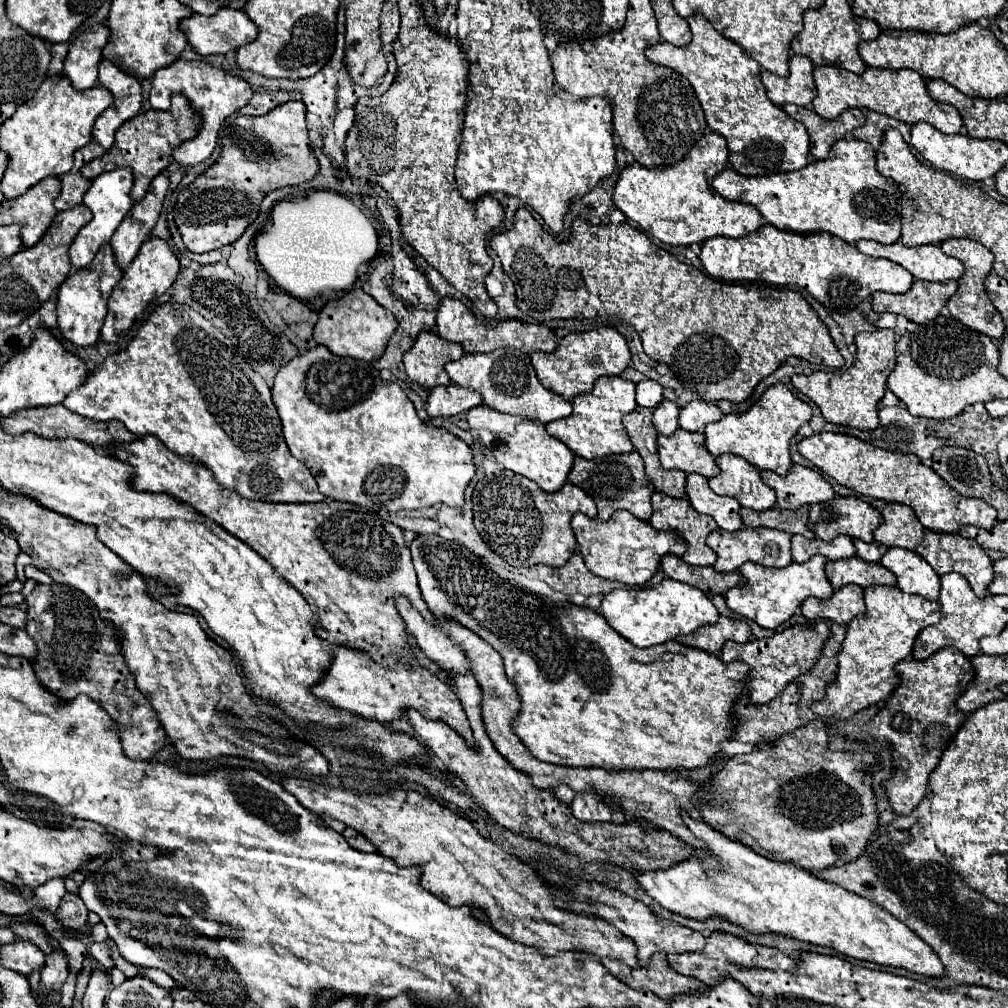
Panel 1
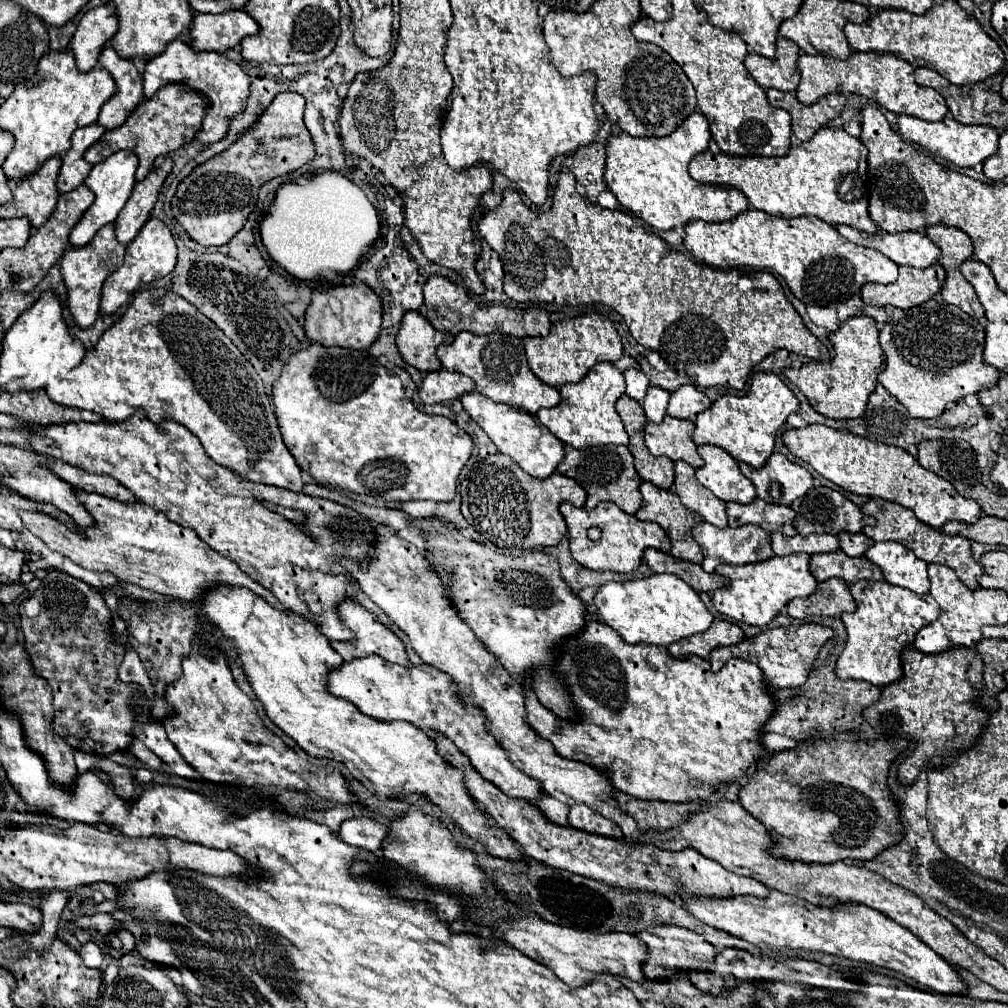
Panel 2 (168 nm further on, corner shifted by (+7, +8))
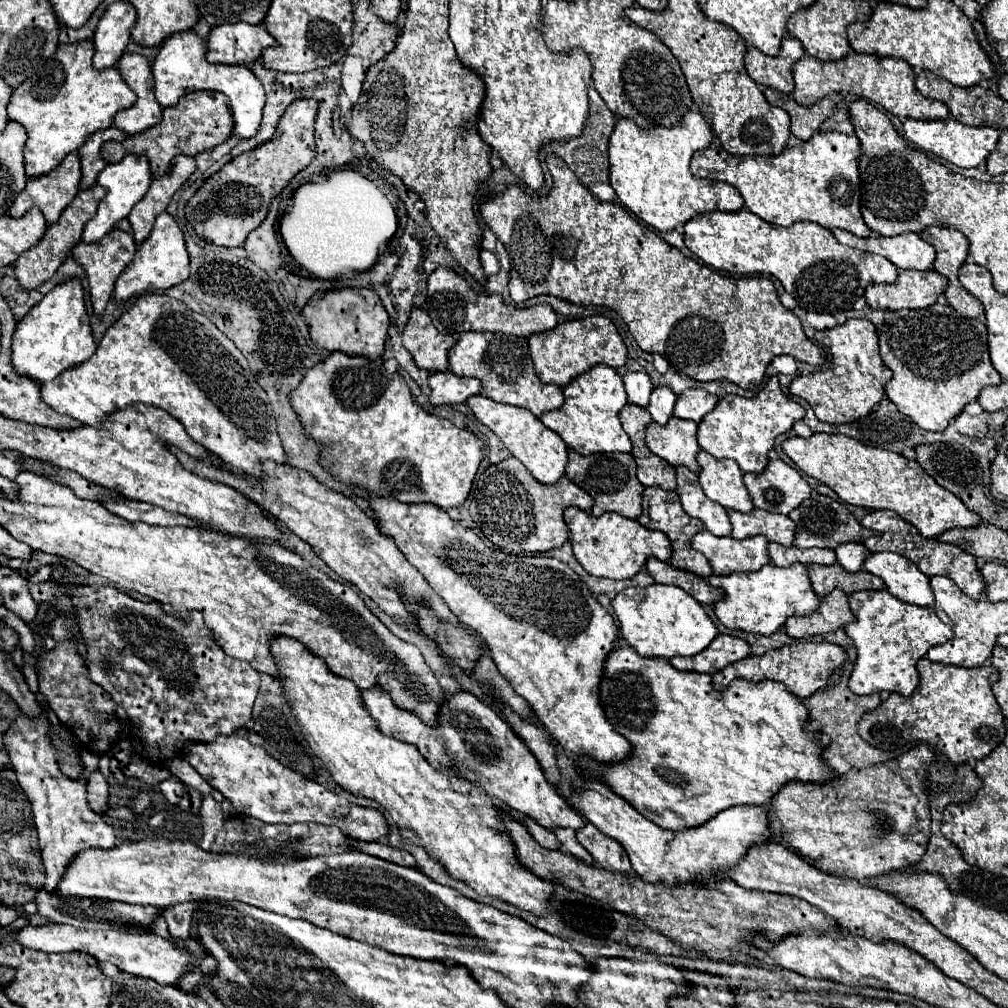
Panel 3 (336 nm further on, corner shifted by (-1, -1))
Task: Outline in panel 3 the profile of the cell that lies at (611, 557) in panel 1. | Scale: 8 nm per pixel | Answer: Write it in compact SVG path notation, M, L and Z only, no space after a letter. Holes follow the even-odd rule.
M578 507L564 509L564 521L572 535L572 549L578 563L594 577L610 577L610 579L630 579L634 577L646 563L648 557L658 557L660 561L668 561L672 555L672 547L668 537L662 531L652 531L640 525L634 519L626 519L618 513L604 513L600 517L592 517L588 511L580 511Z

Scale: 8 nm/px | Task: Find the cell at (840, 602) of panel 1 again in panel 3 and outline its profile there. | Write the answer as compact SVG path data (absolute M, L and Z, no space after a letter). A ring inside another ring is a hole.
M834 589L820 601L820 607L814 613L804 617L790 617L784 623L784 627L790 637L806 639L814 635L832 633L852 621L854 621L854 615L848 607L848 595L842 589Z

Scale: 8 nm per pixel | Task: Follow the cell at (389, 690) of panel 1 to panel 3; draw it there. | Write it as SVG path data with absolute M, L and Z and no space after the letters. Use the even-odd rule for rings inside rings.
M380 687L362 691L362 699L370 715L378 721L382 733L416 745L422 757L426 757L434 769L454 769L456 775L470 779L470 783L480 787L486 795L504 801L550 831L560 827L570 827L576 831L582 829L584 819L570 811L554 787L548 785L542 767L530 749L512 733L506 721L476 695L460 691L458 695L446 699L446 703L440 707L442 717L438 717L436 727L428 727L414 713L394 707L390 695Z

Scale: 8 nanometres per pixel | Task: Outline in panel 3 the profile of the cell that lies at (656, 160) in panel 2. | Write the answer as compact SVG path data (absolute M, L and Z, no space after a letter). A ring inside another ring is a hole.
M696 111L686 113L686 117L674 127L656 125L654 129L636 127L634 121L620 117L608 145L610 185L614 187L618 201L658 231L672 231L676 225L684 225L700 213L742 209L744 199L732 185L722 183L720 191L718 183L698 179L690 173L692 153L706 149L710 141L712 131L706 119Z

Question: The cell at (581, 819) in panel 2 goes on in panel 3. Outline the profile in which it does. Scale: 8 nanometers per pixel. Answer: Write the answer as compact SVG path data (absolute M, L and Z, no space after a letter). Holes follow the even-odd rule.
M586 823L584 829L576 833L580 845L594 857L596 865L606 871L618 871L618 873L630 873L630 859L624 851L624 847L614 841L612 837L606 837L600 833L594 825Z

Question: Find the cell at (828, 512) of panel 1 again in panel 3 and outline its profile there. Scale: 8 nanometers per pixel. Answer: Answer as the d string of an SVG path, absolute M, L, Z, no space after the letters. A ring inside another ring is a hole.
M812 493L810 499L802 501L802 505L798 505L792 513L790 519L796 523L796 539L794 545L800 549L806 547L826 547L826 549L834 549L836 545L842 543L864 543L868 537L872 537L872 529L862 527L854 515L846 509L846 505L826 497L826 495L818 495Z

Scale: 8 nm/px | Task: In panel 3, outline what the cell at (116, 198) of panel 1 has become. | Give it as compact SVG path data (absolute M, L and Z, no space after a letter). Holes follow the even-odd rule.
M126 155L120 163L106 165L98 177L98 185L102 185L106 189L106 197L98 203L96 215L86 223L84 233L82 233L82 241L86 241L86 243L100 241L106 233L110 233L110 229L114 229L120 219L128 217L132 207L146 195L150 183L152 183L150 161L146 161L146 157L142 157L142 155Z

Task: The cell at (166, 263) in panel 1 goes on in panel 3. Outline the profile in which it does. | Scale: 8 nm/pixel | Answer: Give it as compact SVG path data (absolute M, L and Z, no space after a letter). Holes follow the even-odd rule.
M164 211L156 217L150 237L138 245L136 255L130 261L128 269L120 273L120 277L114 285L114 299L118 303L122 303L134 295L170 289L170 287L182 283L186 277L188 277L188 251L184 245L184 237L182 237L182 231L176 225L174 217Z

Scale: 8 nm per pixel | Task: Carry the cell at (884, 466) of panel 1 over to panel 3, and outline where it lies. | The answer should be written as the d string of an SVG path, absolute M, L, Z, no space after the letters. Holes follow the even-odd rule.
M814 433L808 439L790 437L782 443L782 449L800 471L828 485L844 503L858 505L868 511L896 511L924 537L938 537L948 529L974 527L980 523L980 517L970 511L956 495L940 487L916 461L910 461L898 453L868 447L856 439L828 433Z

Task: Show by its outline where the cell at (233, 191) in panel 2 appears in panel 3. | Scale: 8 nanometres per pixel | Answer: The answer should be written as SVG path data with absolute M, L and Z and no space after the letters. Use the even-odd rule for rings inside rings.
M296 99L282 115L274 137L248 155L238 155L226 163L218 173L204 181L196 195L186 203L186 219L196 233L222 247L242 247L248 233L254 231L268 215L270 201L294 179L296 173L306 169L314 157L314 119L318 101Z

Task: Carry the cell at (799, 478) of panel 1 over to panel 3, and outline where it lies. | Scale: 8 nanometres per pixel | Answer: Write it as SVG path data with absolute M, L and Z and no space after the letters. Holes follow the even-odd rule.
M770 459L762 473L746 473L744 485L754 507L788 515L810 497L810 485L782 459Z

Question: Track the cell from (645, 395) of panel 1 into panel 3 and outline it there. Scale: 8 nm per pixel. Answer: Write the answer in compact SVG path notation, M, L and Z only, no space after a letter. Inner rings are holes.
M628 371L624 377L624 389L628 393L628 403L634 403L634 405L640 405L640 407L648 407L648 399L650 399L650 393L654 389L650 377L644 373L644 371Z

